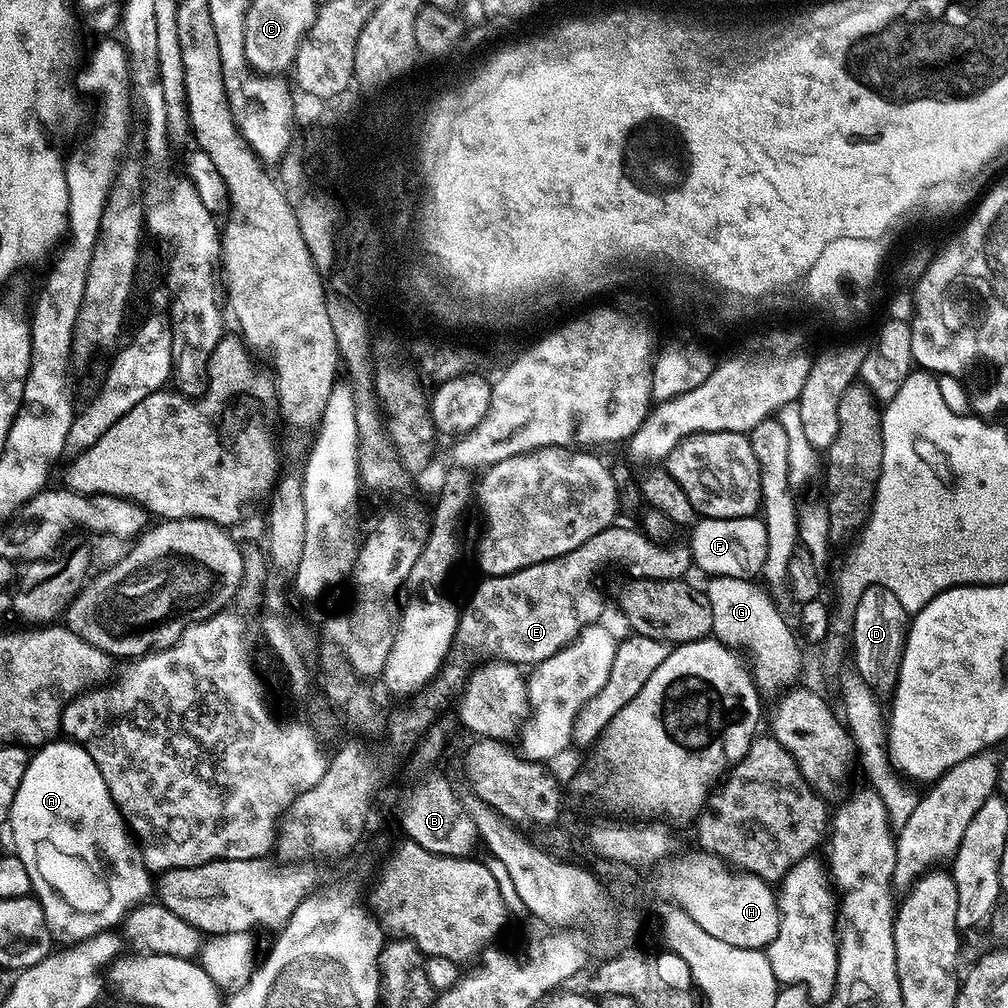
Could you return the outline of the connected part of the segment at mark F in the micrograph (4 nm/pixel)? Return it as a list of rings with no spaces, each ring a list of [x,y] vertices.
[[[739,516],[729,520],[700,518],[695,521],[692,530],[692,564],[708,572],[709,577],[729,576],[751,580],[761,575],[767,558],[766,526],[763,519],[756,516]]]

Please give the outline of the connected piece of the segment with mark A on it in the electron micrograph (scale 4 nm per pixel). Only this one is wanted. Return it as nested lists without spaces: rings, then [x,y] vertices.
[[[57,738],[43,746],[37,747],[31,753],[28,765],[26,766],[26,774],[22,774],[22,786],[18,786],[18,794],[14,794],[14,806],[10,806],[7,827],[9,829],[12,828],[12,844],[16,847],[13,848],[14,854],[20,859],[22,866],[26,866],[26,870],[30,874],[34,896],[45,910],[45,917],[48,919],[51,931],[59,939],[61,936],[64,940],[70,940],[68,942],[81,942],[91,939],[92,936],[97,936],[100,932],[115,929],[117,926],[123,925],[126,917],[134,913],[137,908],[151,897],[148,896],[151,892],[153,895],[153,873],[148,865],[145,864],[144,854],[140,850],[136,837],[132,835],[128,824],[125,822],[124,815],[120,813],[120,808],[114,802],[114,798],[110,798],[110,790],[106,786],[106,778],[102,776],[102,770],[98,768],[94,758],[88,753],[87,748],[71,738]]]

